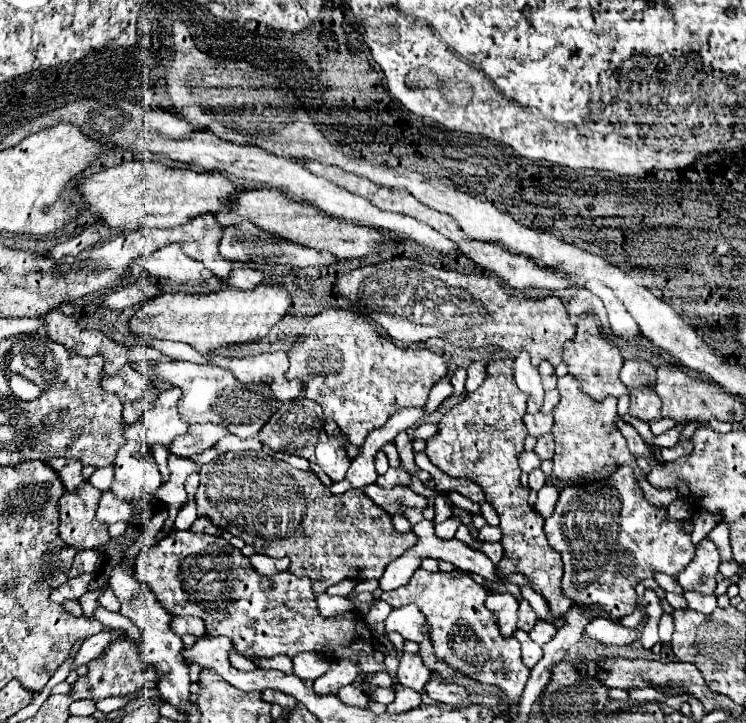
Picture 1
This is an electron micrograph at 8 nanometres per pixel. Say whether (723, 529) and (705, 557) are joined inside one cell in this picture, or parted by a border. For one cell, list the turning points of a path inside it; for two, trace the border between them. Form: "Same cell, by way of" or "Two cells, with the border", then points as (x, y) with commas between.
Two cells, with the border (708, 537), (710, 537), (712, 539), (712, 542), (714, 542), (714, 544), (716, 544), (716, 546), (718, 547), (722, 562)

